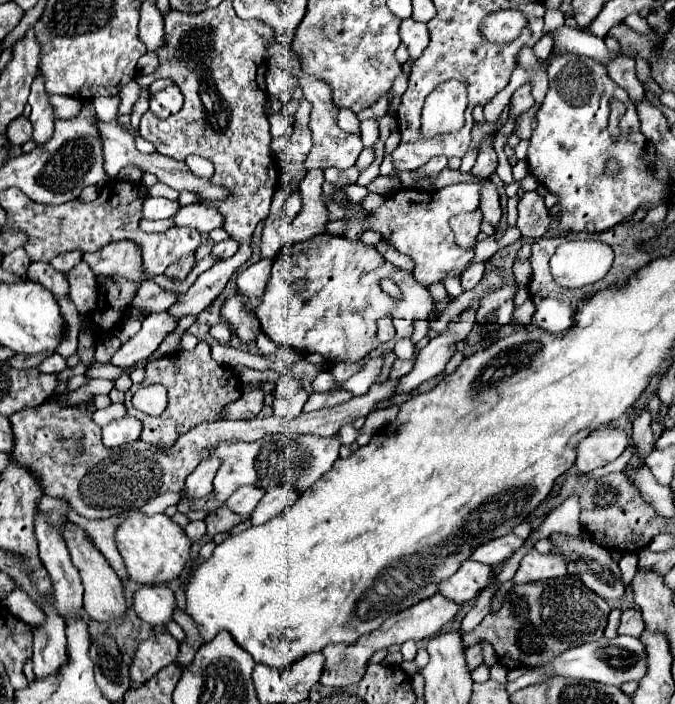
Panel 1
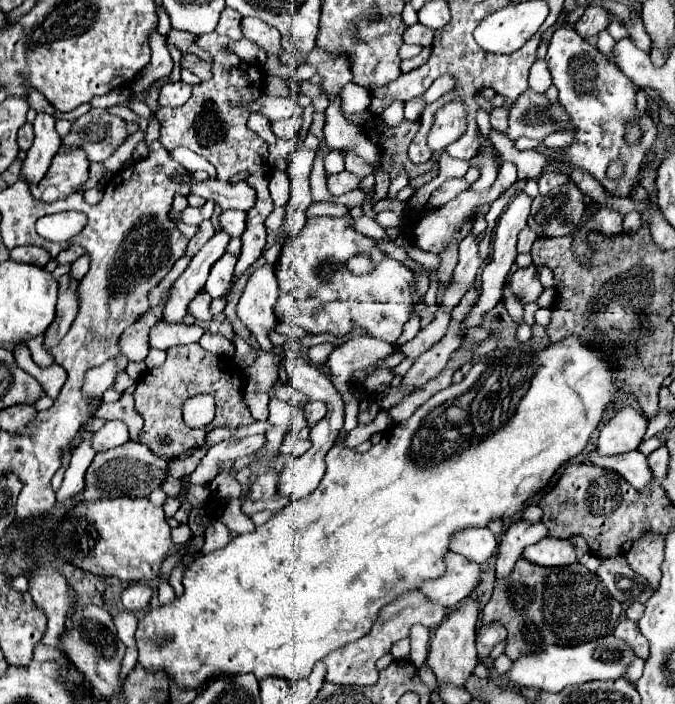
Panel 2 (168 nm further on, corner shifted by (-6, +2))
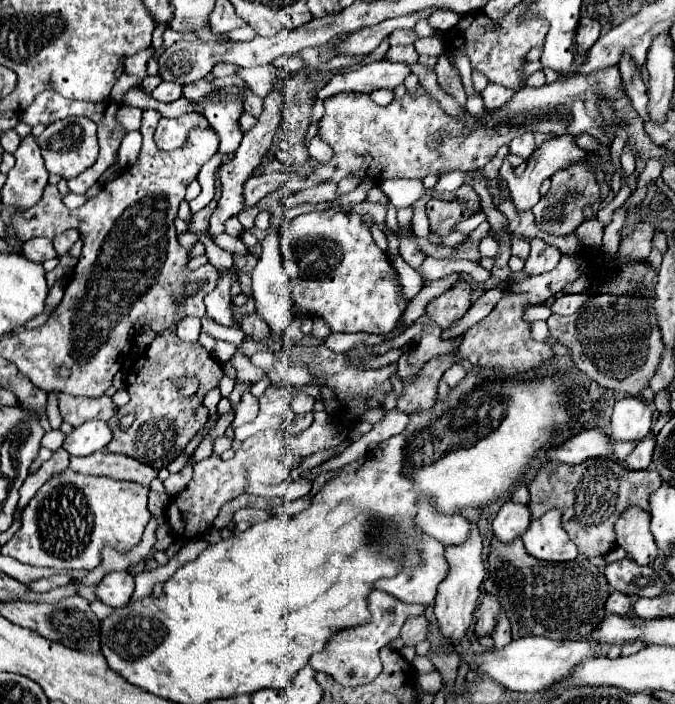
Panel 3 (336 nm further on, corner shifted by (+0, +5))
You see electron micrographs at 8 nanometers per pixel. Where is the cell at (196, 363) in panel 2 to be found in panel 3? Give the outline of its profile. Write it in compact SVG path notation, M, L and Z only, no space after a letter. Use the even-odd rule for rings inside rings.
M175 331L159 333L149 343L147 351L133 363L133 367L129 369L129 373L125 377L127 393L129 393L131 401L125 407L121 407L121 413L123 415L135 415L135 421L127 429L119 429L119 421L117 423L109 421L109 425L115 425L115 431L113 431L113 441L107 445L107 451L109 453L123 453L123 455L133 457L133 459L137 459L141 463L147 463L147 465L151 465L155 469L167 467L171 461L175 461L183 453L187 443L195 437L195 433L209 419L209 409L203 407L201 401L203 401L207 391L219 387L221 379L223 379L221 363L201 343L185 343L175 335ZM183 377L195 377L199 381L199 389L197 389L195 395L191 395L191 397L183 397L181 395L181 391L177 389L177 379L183 379Z

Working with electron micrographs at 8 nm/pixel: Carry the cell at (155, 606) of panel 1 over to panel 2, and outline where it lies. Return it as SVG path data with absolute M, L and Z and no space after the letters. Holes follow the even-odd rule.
M129 584L121 594L123 606L131 612L149 608L149 600L151 600L151 586L147 584Z

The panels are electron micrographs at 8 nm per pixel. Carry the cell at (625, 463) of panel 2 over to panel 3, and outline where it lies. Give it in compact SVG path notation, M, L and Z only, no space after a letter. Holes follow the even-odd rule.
M599 429L583 431L571 437L561 447L547 451L547 455L549 459L557 459L563 463L571 463L571 465L583 463L585 459L591 459L591 457L607 457L611 461L617 461L611 451L611 443L607 441L607 435Z

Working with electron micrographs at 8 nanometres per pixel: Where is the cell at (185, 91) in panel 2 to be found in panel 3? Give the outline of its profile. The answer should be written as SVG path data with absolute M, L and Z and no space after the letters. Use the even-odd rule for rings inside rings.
M163 81L151 95L153 95L157 101L165 101L165 103L169 103L169 101L175 101L175 99L181 97L181 85Z

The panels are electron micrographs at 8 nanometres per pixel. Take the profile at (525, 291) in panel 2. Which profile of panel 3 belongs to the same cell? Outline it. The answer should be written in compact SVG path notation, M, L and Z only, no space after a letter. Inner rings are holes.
M529 239L531 245L531 253L529 253L529 259L525 261L525 267L523 267L523 273L525 275L543 275L543 273L549 273L561 259L561 253L557 251L557 247L551 247L551 245L545 245L543 241L539 239Z

